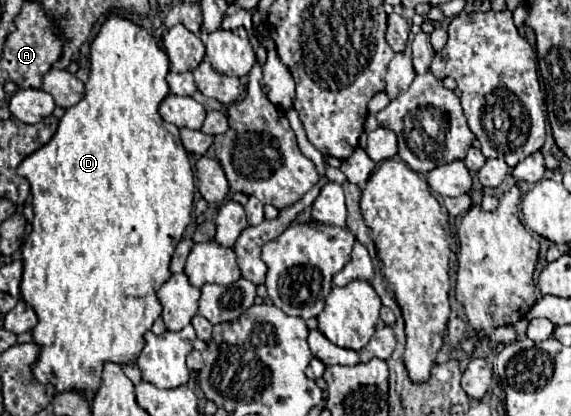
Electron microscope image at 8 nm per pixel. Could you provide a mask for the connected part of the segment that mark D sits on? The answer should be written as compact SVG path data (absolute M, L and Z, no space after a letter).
M110 16L96 40L90 46L90 80L86 82L86 96L70 106L62 120L58 122L58 130L52 136L52 140L30 154L16 172L28 180L32 190L32 208L34 208L34 220L32 220L32 232L22 244L22 262L24 262L24 274L20 282L20 294L22 300L34 308L38 316L38 324L32 328L32 338L40 346L38 360L32 364L32 374L40 384L52 384L56 394L60 392L88 392L88 396L94 396L96 390L102 384L100 372L106 362L116 364L128 364L134 366L138 354L144 348L144 332L148 332L154 324L154 320L162 314L162 306L156 298L156 290L172 276L170 272L170 258L174 254L176 244L182 240L182 234L186 226L190 224L190 212L192 212L192 200L194 200L194 176L190 168L188 154L180 142L178 128L174 124L168 124L160 118L158 106L168 96L168 56L158 46L158 42L140 26L132 24L130 20L124 20L120 16Z

